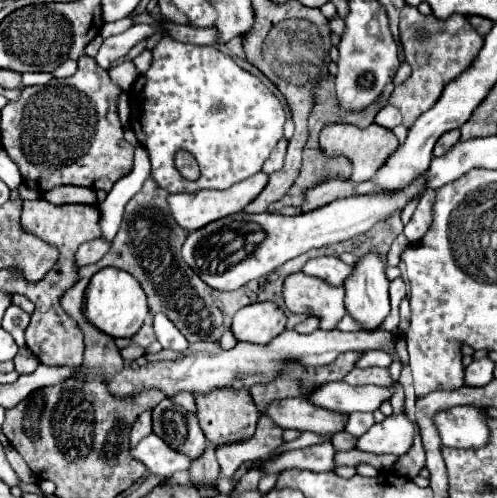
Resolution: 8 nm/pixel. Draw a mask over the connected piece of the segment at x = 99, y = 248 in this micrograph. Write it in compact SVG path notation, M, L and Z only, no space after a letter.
M101 238L81 244L77 250L77 266L95 264L97 260L101 260L105 256L105 252L109 252L109 248L111 248L111 242L101 240Z

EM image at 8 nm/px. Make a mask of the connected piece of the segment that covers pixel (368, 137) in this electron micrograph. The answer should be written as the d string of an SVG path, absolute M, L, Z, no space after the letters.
M337 122L337 124L327 124L321 130L321 150L325 154L343 154L347 158L351 158L353 162L353 182L365 182L369 178L375 176L377 168L381 168L381 164L397 150L399 140L397 136L393 136L391 130L379 126L379 124L371 124L367 128L359 128L355 124L347 124L347 122Z

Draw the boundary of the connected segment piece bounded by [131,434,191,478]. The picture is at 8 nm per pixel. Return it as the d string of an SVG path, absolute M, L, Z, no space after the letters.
M155 434L147 436L135 448L131 448L131 454L139 462L143 462L149 468L149 472L153 472L161 478L169 478L173 472L187 470L191 466L191 460L185 454L173 452L173 448L169 448Z

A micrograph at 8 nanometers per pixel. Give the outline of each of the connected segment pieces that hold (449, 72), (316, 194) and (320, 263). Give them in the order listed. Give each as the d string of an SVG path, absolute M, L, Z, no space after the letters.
M409 4L403 8L403 16L399 20L399 34L405 58L411 64L413 72L411 78L407 78L391 92L389 104L401 110L403 126L411 128L423 112L433 108L445 84L457 78L475 60L477 52L481 50L481 36L473 30L469 18L463 14L453 14L447 20L437 20L435 16L419 14L419 10Z
M351 178L347 180L327 180L319 186L315 186L313 190L307 192L307 198L305 198L305 204L301 206L303 212L307 210L313 210L313 208L319 208L319 206L325 206L337 198L345 198L345 196L351 196L355 194L355 186L351 182Z
M319 256L319 258L311 258L303 266L303 272L309 276L323 278L325 282L333 286L341 286L343 280L351 274L351 266L347 266L345 262L341 262L335 256Z

